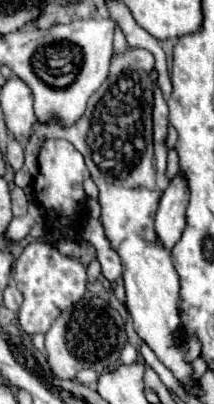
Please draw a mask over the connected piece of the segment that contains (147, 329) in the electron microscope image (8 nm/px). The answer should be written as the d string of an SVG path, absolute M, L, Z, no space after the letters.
M128 46L122 54L114 54L110 62L110 74L100 86L100 90L90 98L90 104L86 108L86 114L74 128L60 130L58 126L42 124L30 138L26 146L28 158L36 158L36 152L40 146L38 142L44 142L46 138L66 138L76 146L76 150L84 156L86 166L92 174L94 184L98 186L98 202L102 206L100 222L104 226L106 238L112 246L112 250L118 252L122 266L124 266L124 288L126 288L126 308L134 320L136 334L152 348L152 352L160 358L160 362L182 382L182 386L188 384L192 366L184 360L186 346L178 344L176 330L180 330L178 320L178 274L170 260L170 250L158 244L158 236L154 230L154 216L158 208L158 200L162 192L156 186L156 168L154 168L154 150L152 150L152 108L154 108L154 90L156 82L152 80L154 70L154 56L152 52L144 48L132 48Z

